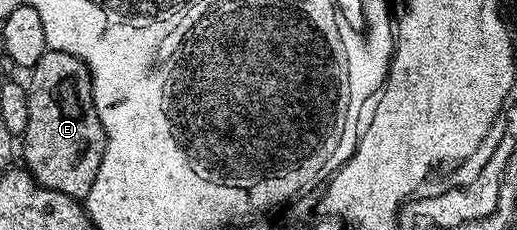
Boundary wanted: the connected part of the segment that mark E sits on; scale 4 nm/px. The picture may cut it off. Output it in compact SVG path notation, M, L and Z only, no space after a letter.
M48 50L29 74L30 121L22 135L23 165L38 184L77 200L87 199L106 148L106 132L94 108L88 65L70 52Z

